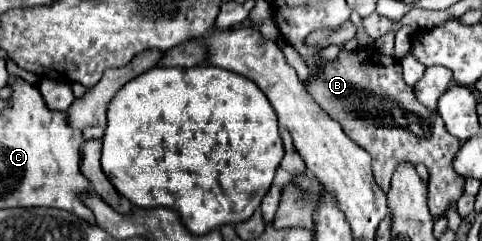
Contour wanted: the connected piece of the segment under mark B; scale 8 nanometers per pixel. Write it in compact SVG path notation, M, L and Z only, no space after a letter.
M363 50L341 52L337 60L325 62L315 72L307 84L307 92L341 124L343 132L357 146L371 154L373 176L381 190L389 190L391 174L401 160L417 160L429 168L429 210L433 218L443 216L465 192L465 178L453 170L453 158L461 146L459 140L445 130L437 112L427 110L415 100L413 88L403 82L401 66L395 58L383 56L383 66L379 66Z

